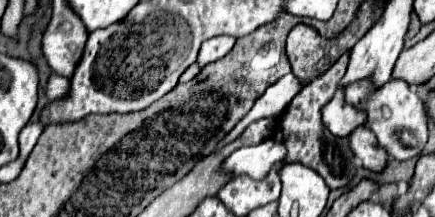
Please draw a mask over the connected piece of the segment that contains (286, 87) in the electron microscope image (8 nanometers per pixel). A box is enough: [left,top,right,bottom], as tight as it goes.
[220,74,300,146]

